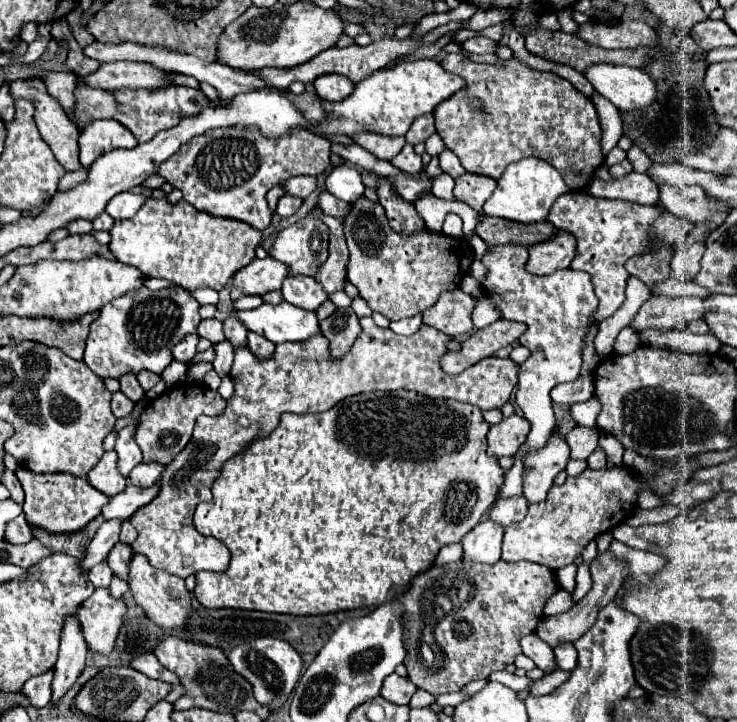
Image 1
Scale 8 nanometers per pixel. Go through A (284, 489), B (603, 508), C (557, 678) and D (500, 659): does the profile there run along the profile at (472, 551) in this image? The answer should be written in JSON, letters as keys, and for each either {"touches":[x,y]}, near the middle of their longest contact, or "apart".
{"A":{"touches":[471,530]},"B":{"touches":[502,543]},"C":"apart","D":{"touches":[479,562]}}

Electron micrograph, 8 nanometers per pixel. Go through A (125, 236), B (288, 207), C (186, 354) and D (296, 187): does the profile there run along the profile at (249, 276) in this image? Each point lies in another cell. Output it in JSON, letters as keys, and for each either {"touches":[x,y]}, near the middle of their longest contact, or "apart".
{"A":{"touches":[241,268]},"B":"apart","C":"apart","D":"apart"}

